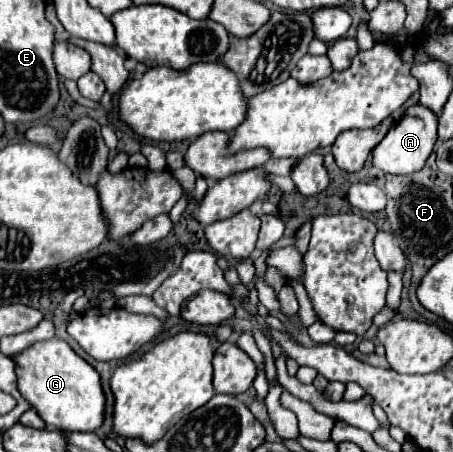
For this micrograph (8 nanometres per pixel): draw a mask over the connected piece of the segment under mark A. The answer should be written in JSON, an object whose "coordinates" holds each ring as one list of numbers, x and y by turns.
{"coordinates":[[431,110,405,114,373,150,373,166,385,174,411,174,423,166,437,142,437,116]]}

